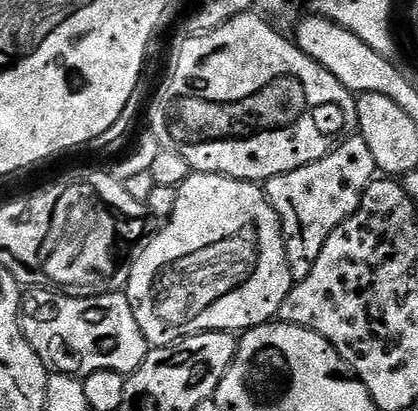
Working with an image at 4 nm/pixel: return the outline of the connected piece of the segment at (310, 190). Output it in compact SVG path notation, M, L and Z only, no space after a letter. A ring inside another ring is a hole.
M356 133L344 139L325 157L321 157L321 161L313 161L301 169L293 169L289 173L281 173L277 177L266 180L267 200L273 205L283 226L283 240L287 246L287 260L292 280L298 281L309 277L329 233L333 233L337 225L344 223L359 208L365 189L376 177L373 153L369 153L369 145L365 145L363 138Z

